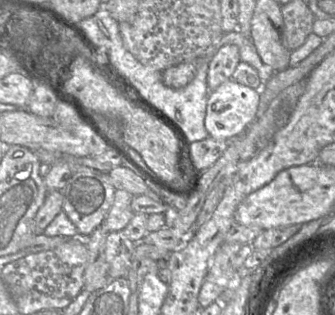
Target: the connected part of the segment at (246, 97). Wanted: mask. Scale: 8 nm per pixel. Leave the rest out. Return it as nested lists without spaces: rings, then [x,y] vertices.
[[[232,78],[208,96],[204,126],[210,137],[231,141],[256,119],[260,94]]]

